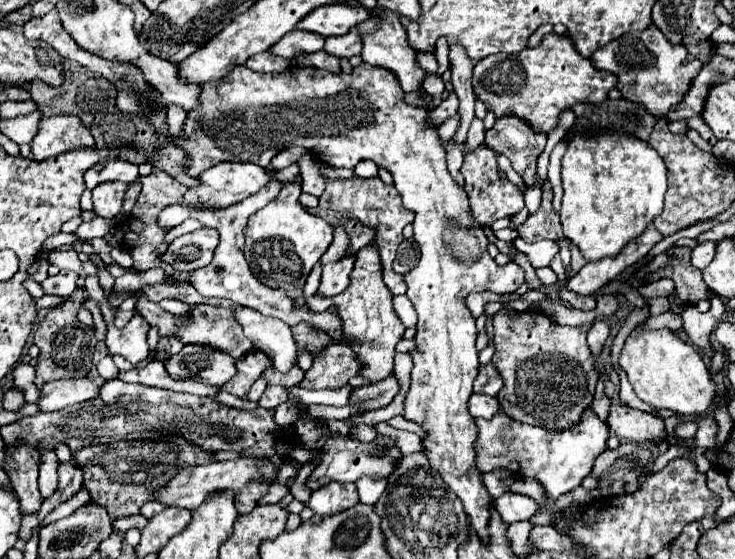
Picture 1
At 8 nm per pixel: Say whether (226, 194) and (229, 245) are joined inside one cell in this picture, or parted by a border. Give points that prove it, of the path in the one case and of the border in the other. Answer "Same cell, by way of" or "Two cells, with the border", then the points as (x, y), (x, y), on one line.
Two cells, with the border (179, 203), (182, 206), (201, 208), (205, 211), (229, 208), (230, 206), (243, 202), (248, 197), (256, 194), (261, 188), (268, 185), (273, 179)

